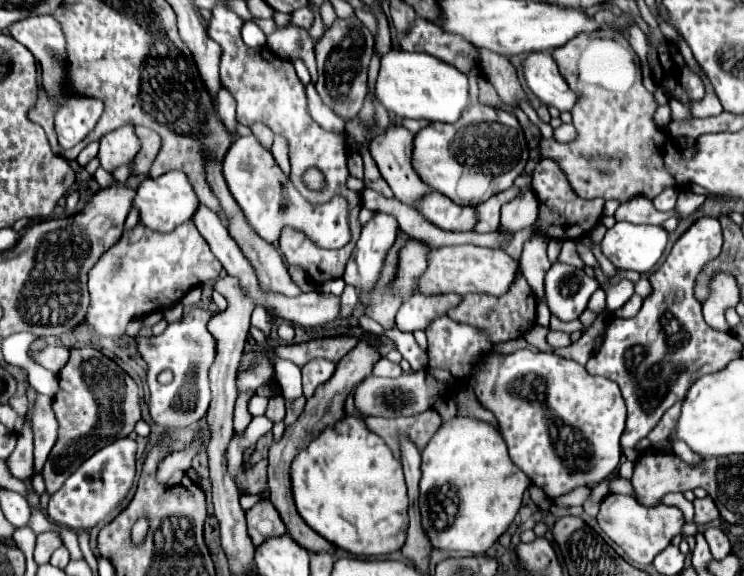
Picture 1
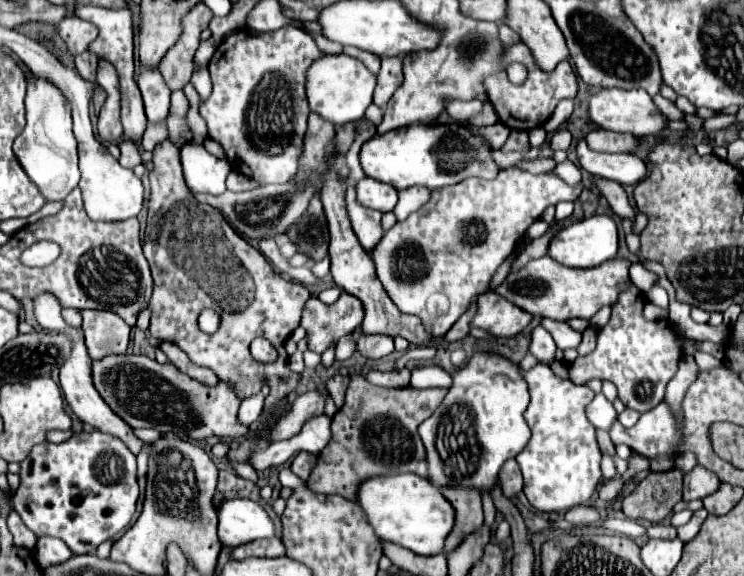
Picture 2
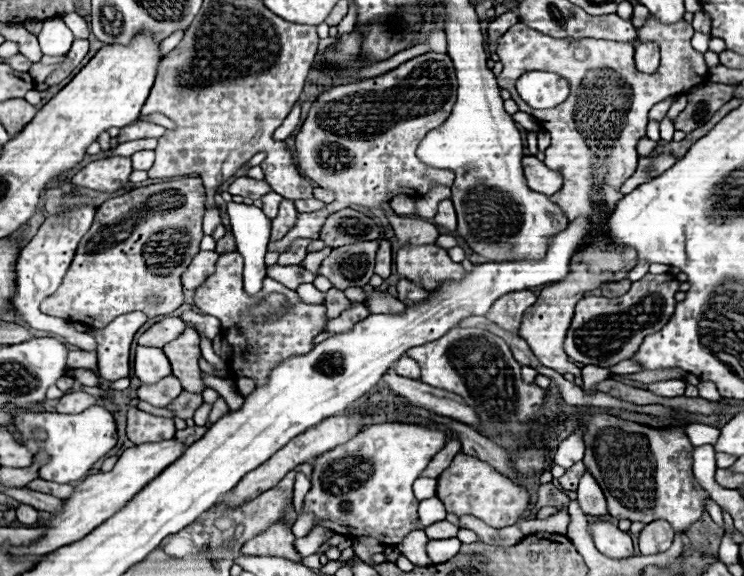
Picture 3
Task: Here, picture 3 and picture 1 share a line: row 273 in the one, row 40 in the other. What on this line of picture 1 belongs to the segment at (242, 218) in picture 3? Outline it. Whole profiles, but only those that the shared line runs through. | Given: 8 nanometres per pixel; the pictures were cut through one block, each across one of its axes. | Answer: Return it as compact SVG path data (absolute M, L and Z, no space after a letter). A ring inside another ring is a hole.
M252 22L244 24L244 28L242 28L242 38L244 38L244 42L246 42L250 48L262 48L262 46L266 46L266 36L264 36L264 32L258 28L258 24L252 24Z

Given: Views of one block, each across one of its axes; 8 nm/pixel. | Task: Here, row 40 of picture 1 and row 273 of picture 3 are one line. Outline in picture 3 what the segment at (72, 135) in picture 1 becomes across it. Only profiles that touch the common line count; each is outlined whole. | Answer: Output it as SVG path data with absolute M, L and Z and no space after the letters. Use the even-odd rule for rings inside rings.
M66 194L64 196L64 204L60 206L60 212L48 216L44 220L44 224L40 226L38 234L28 242L28 246L20 252L20 260L18 260L18 292L12 300L12 308L18 316L22 316L24 322L28 322L32 328L36 330L44 330L44 332L54 332L62 338L66 338L68 344L78 346L80 350L94 350L96 342L88 332L78 332L74 326L70 326L66 320L62 318L54 318L54 316L46 316L40 312L40 300L44 300L46 296L54 294L56 288L60 286L68 266L72 264L72 258L76 254L78 242L82 240L82 236L90 230L94 214L96 214L96 202L94 198L86 196L86 194Z

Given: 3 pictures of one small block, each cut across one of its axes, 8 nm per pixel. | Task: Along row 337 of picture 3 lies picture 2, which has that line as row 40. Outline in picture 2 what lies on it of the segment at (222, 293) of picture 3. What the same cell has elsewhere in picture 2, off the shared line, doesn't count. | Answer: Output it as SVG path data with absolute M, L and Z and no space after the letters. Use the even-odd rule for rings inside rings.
M294 26L276 32L242 28L218 46L210 60L214 88L198 110L206 120L208 136L224 148L236 172L254 178L262 186L284 184L298 172L310 112L306 72L322 56L326 54L318 48L316 40Z

